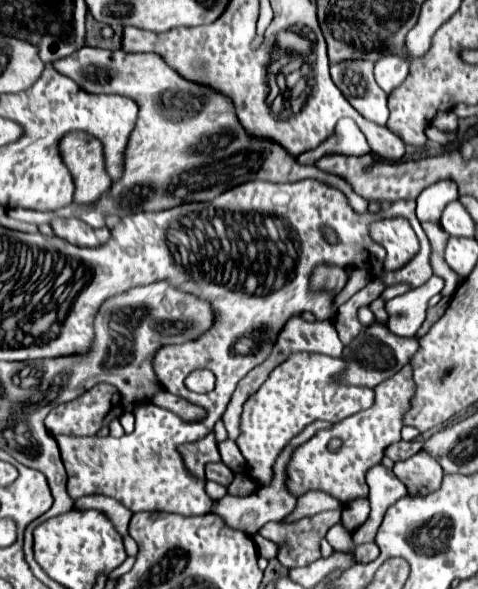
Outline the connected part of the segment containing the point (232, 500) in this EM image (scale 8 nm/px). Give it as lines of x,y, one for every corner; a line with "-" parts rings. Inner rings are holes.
272,467
272,483
270,485
266,485
264,489
258,487
254,493
250,493
246,497
226,494
220,500
214,501
212,511
218,513
232,529
240,529
240,531
252,535
252,533
257,533
267,522
280,521
282,517
286,517
294,509
294,505
296,505
296,497
286,491
284,471
278,471
276,467

